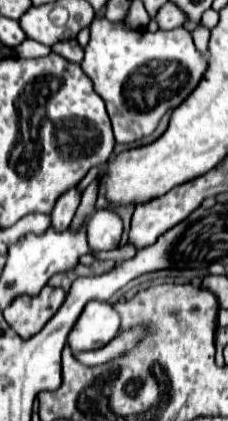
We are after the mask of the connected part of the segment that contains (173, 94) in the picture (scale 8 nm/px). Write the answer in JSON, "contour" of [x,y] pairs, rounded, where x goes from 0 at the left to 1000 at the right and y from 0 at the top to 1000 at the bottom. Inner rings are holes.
{"contour":[[[421,43],[395,57],[395,100],[368,114],[360,166],[386,176],[386,185],[412,195],[412,214],[465,242],[465,261],[491,285],[509,337],[579,337],[675,314],[684,247],[693,257],[719,257],[719,266],[737,257],[772,257],[868,204],[904,166],[904,147],[912,147],[912,128],[877,128],[851,114],[842,81],[798,62],[772,71],[614,76],[553,67],[535,52],[474,52],[465,43]]]}

